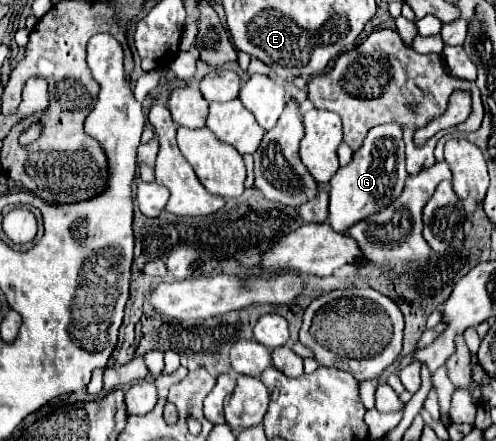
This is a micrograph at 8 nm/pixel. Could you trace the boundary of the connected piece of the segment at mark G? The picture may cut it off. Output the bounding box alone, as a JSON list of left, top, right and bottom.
[329,124,407,232]

